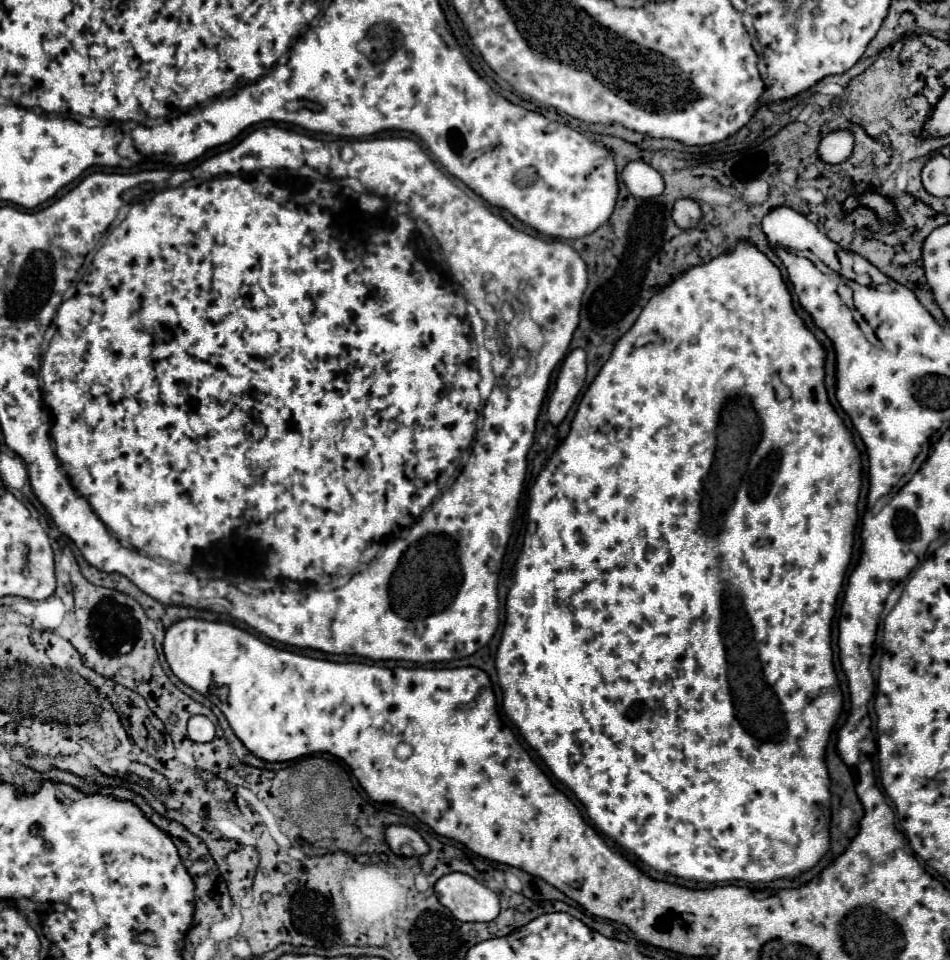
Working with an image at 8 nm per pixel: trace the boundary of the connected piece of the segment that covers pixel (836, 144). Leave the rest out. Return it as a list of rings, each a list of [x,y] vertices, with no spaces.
[[[847,130],[831,132],[819,144],[819,156],[829,164],[839,164],[839,162],[847,160],[847,156],[851,156],[851,152],[853,152],[853,136]]]

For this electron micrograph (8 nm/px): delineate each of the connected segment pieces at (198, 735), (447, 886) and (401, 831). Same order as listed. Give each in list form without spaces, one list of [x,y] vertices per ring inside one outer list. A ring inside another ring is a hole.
[[[193,716],[189,720],[189,738],[193,742],[211,742],[215,738],[215,726],[205,716]]]
[[[451,872],[437,880],[435,892],[439,902],[451,910],[457,920],[483,922],[495,920],[499,914],[499,898],[495,892],[479,884],[463,872]]]
[[[389,826],[387,844],[399,856],[423,856],[429,852],[427,842],[409,826]],[[409,846],[413,848],[413,852],[401,852],[401,850],[407,850]]]

